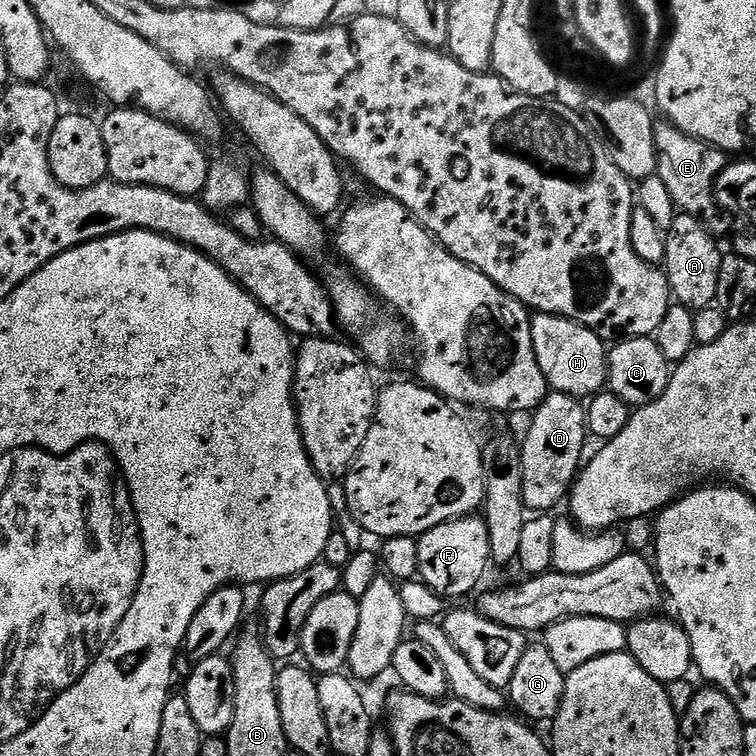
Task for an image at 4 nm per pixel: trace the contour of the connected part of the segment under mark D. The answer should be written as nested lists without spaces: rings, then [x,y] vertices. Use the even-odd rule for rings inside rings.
[[[549,391],[548,396],[531,413],[532,421],[528,424],[528,433],[522,436],[520,457],[522,458],[522,496],[524,507],[532,514],[548,514],[560,503],[569,499],[572,485],[582,467],[584,456],[584,439],[589,439],[588,413],[585,405],[577,397],[561,392]]]

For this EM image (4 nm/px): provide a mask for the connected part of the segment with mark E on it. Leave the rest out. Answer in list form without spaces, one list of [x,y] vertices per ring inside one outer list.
[[[667,122],[656,124],[654,130],[656,143],[656,166],[670,198],[674,198],[677,209],[689,216],[698,216],[705,222],[712,222],[718,213],[716,203],[716,180],[728,167],[730,160],[719,148],[699,140],[697,136],[686,134],[678,126]]]

